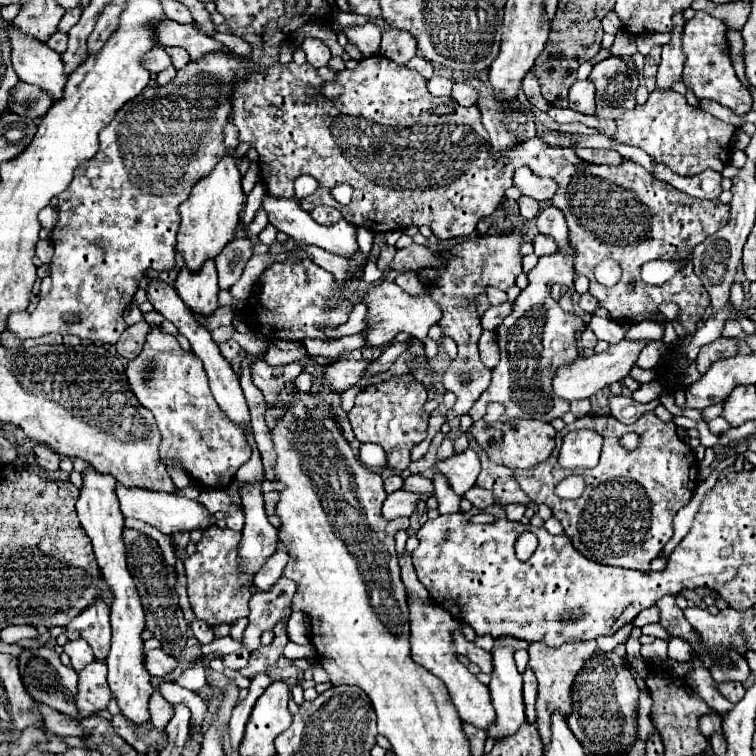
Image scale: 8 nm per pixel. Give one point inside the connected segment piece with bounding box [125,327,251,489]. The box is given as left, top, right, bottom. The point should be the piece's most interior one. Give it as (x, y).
(171, 383)

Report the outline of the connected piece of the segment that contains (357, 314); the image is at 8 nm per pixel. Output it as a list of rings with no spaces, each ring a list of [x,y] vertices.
[[[357,303],[349,315],[349,321],[343,323],[343,327],[337,327],[329,331],[329,337],[345,337],[345,335],[355,335],[367,329],[367,307],[363,303]]]

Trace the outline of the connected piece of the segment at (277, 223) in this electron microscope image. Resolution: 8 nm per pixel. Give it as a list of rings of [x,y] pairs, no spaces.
[[[271,195],[263,197],[263,209],[269,215],[269,223],[273,227],[277,227],[277,231],[283,231],[285,235],[293,237],[299,243],[309,243],[315,247],[321,247],[333,255],[341,255],[341,257],[353,257],[357,253],[357,239],[355,239],[355,227],[351,223],[347,223],[345,219],[341,219],[339,223],[333,225],[319,225],[317,221],[311,219],[311,215],[307,211],[303,211],[299,207],[297,199],[277,199]]]

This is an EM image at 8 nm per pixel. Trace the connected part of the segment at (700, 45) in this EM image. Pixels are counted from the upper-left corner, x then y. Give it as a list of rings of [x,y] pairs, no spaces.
[[[695,11],[695,15],[685,21],[683,53],[685,53],[687,61],[685,61],[685,69],[683,69],[683,81],[689,89],[693,89],[697,99],[713,99],[741,115],[741,113],[751,111],[753,101],[751,101],[749,91],[735,77],[729,55],[725,55],[725,49],[727,49],[725,29],[727,27],[721,19],[715,19],[705,11]]]

